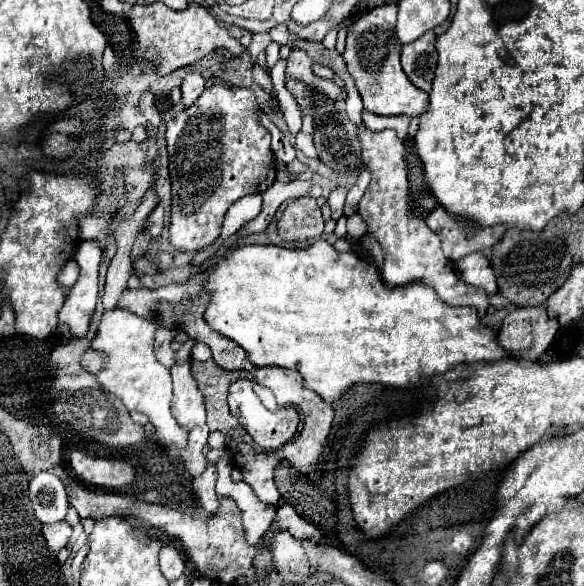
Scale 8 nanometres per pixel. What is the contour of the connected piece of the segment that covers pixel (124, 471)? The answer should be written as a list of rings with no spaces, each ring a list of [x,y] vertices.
[[[76,448],[68,451],[70,469],[94,487],[124,487],[135,478],[134,468],[120,459],[94,457]]]

